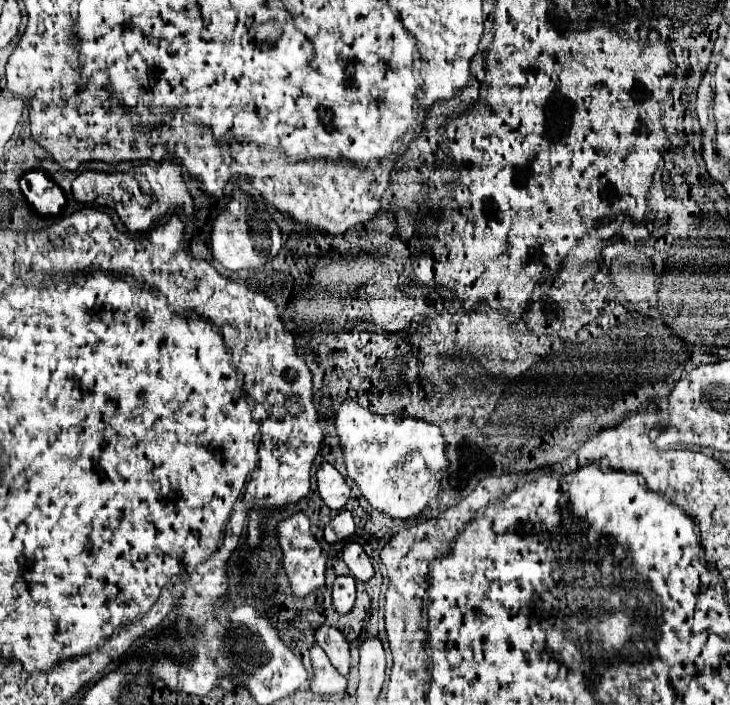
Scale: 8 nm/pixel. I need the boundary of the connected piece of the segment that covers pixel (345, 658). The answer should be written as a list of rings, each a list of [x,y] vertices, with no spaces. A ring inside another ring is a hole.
[[[321,626],[315,632],[317,644],[323,648],[323,652],[327,654],[327,658],[331,660],[331,664],[343,674],[349,676],[349,666],[351,666],[351,656],[349,656],[349,644],[345,640],[345,636],[331,626]]]

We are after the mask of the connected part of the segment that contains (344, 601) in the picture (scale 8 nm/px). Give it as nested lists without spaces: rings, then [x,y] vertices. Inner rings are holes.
[[[339,576],[333,584],[333,606],[337,612],[347,614],[355,604],[355,580],[353,576]]]

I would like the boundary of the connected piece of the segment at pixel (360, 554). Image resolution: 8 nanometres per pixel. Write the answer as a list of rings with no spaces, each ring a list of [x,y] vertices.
[[[347,542],[343,546],[343,560],[345,564],[349,566],[351,574],[357,578],[357,580],[369,580],[373,576],[373,566],[369,562],[369,556],[365,554],[363,546],[357,544],[357,542]]]

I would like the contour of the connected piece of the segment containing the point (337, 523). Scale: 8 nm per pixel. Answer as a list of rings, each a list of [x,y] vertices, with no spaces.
[[[339,510],[339,514],[325,526],[325,540],[329,544],[349,540],[355,534],[355,520],[349,510]]]

